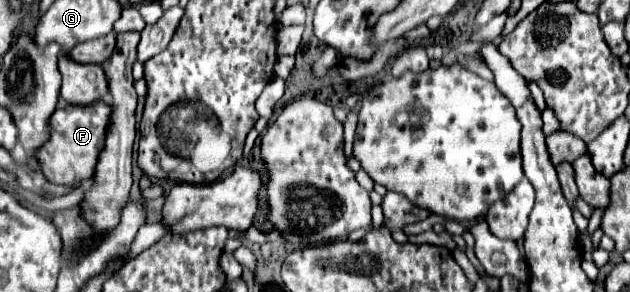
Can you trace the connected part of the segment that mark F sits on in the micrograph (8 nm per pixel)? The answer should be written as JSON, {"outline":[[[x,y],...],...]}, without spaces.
{"outline":[[[104,102],[56,108],[52,114],[52,136],[36,150],[36,160],[40,160],[40,172],[52,184],[78,186],[82,180],[92,178],[94,164],[100,150],[104,148],[104,132],[110,118],[110,106]]]}

